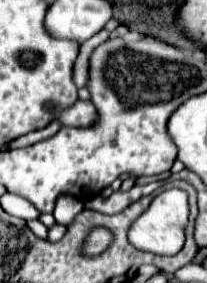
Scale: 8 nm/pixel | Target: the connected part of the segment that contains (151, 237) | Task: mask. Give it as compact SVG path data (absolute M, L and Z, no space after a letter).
M167 189L159 193L149 209L141 213L131 229L129 229L129 243L141 251L161 251L161 255L175 255L181 251L185 243L185 225L187 225L189 216L188 195L183 189Z

